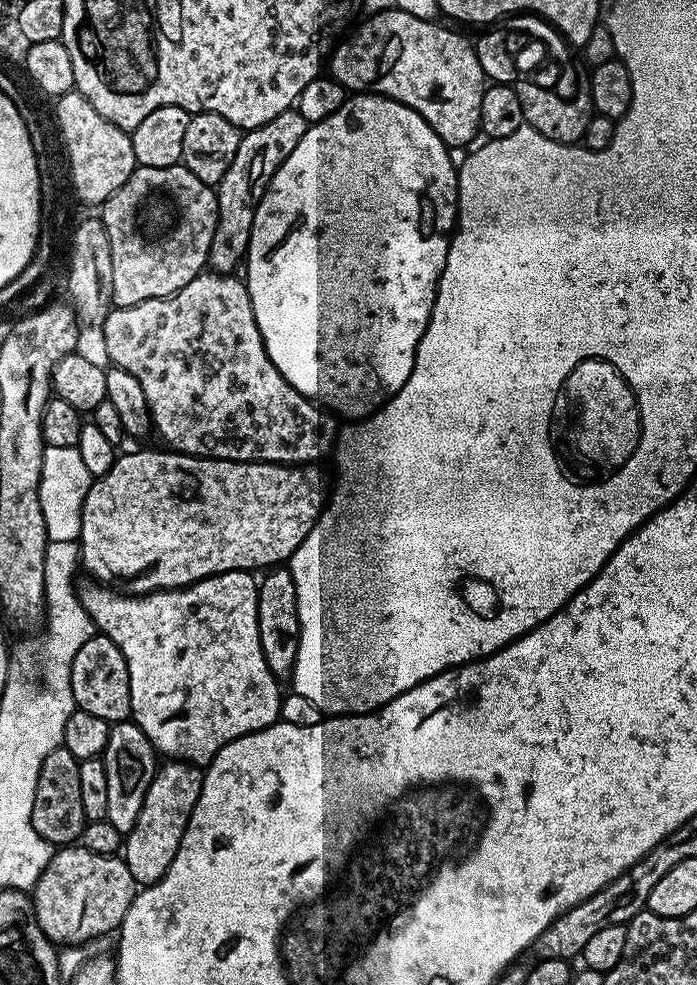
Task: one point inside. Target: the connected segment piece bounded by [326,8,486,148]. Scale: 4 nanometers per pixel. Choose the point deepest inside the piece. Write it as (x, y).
(434, 70)

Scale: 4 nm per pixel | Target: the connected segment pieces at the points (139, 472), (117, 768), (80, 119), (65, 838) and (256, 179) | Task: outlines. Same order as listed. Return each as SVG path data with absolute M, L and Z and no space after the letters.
M128 452L117 455L114 466L106 474L95 477L82 506L82 530L80 531L80 562L93 581L129 596L144 596L147 592L165 592L171 588L187 588L208 576L223 572L252 572L268 570L283 565L302 546L302 538L310 534L314 522L320 516L330 495L330 480L316 464L261 464L247 460L211 460L208 456L188 456L184 452Z
M126 719L109 727L102 759L106 766L107 820L114 830L127 834L134 830L134 822L138 822L138 814L146 802L146 792L150 790L150 782L158 767L158 753L140 727L133 724L131 719Z
M78 91L67 92L55 104L56 124L68 151L66 168L68 172L72 171L72 188L82 203L103 205L138 167L131 135L125 129L114 126L114 122L106 122L106 118L102 118L102 114L98 114L98 110L94 110L94 106L90 106L90 102L86 102Z
M61 746L46 754L46 762L42 762L42 770L38 770L38 786L34 790L32 807L32 825L42 838L46 838L46 842L53 846L75 845L84 829L86 821L82 810L79 769L80 761L74 758L74 754L70 754L70 750Z
M290 107L278 118L270 118L257 128L249 128L240 137L238 154L234 154L234 162L230 162L230 170L215 185L218 198L218 226L214 226L214 242L210 242L208 264L211 271L232 274L236 267L245 263L250 246L250 230L254 230L254 214L258 210L258 202L262 194L270 186L278 166L286 158L290 158L290 150L302 142L302 134L306 134L309 123L295 107Z

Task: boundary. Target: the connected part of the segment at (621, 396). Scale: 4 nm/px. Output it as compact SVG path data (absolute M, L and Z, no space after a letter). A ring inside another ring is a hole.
M583 360L570 370L566 396L576 407L576 448L588 460L615 470L634 454L640 441L640 407L631 386L605 360Z

